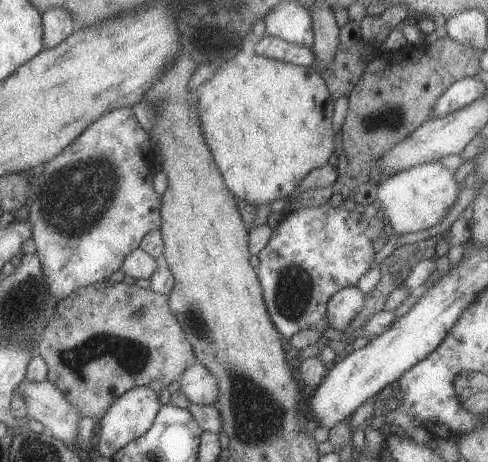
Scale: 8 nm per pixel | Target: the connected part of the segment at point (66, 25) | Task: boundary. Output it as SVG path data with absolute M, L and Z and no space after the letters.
M49 8L43 16L40 16L40 19L45 49L58 45L62 40L65 40L65 37L77 30L71 15L59 8Z

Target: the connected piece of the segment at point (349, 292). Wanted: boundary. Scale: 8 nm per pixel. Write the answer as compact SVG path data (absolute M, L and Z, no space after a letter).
M345 287L329 297L326 304L328 328L333 328L334 336L341 336L344 328L363 308L364 294L357 287Z

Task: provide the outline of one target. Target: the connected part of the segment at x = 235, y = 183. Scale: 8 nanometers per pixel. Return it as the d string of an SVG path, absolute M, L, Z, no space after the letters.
M237 52L233 60L229 60L225 64L225 68L219 68L215 72L215 76L205 82L201 86L201 92L197 96L197 114L200 120L200 127L205 142L211 151L213 160L222 174L225 186L232 192L234 198L237 200L244 200L249 204L262 205L270 204L273 200L283 199L286 196L295 194L295 190L300 183L300 180L313 169L319 168L327 163L329 156L335 153L333 148L333 128L331 127L331 117L333 116L333 103L334 100L327 90L325 81L322 76L313 68L303 65L294 65L277 59L268 59L259 55L249 52L251 56Z

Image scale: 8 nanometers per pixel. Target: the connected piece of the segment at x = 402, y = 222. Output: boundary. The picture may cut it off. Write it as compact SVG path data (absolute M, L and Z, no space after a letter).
M438 161L412 166L381 181L377 186L376 205L384 211L384 222L392 232L417 232L439 224L455 204L463 188L458 185L455 173Z

